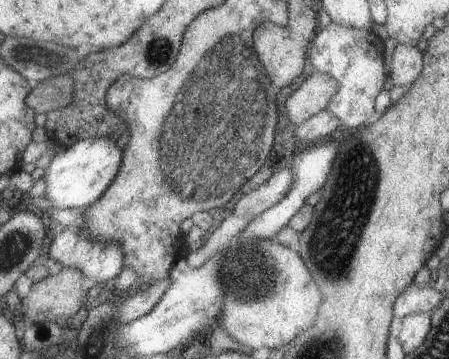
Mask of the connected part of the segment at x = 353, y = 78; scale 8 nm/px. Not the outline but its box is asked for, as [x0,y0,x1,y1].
[308,22,387,134]

